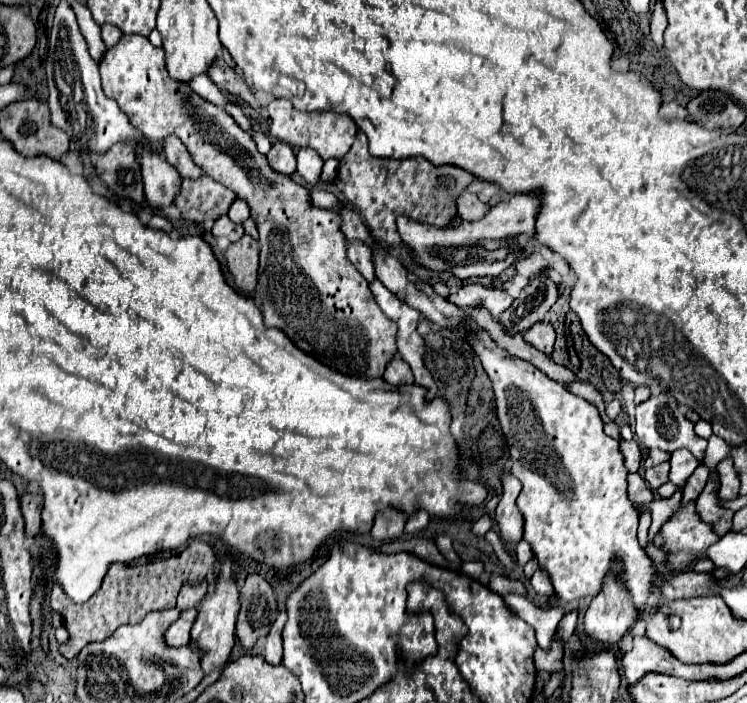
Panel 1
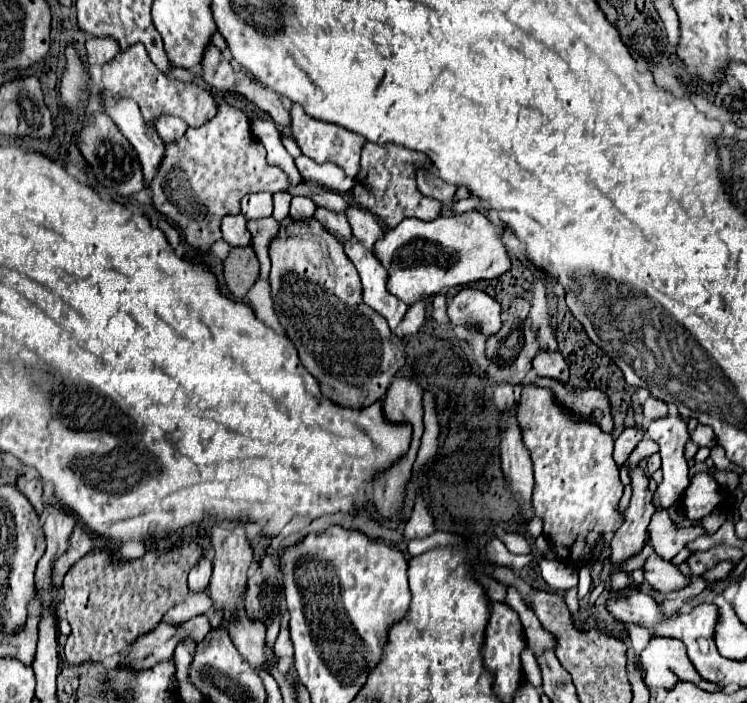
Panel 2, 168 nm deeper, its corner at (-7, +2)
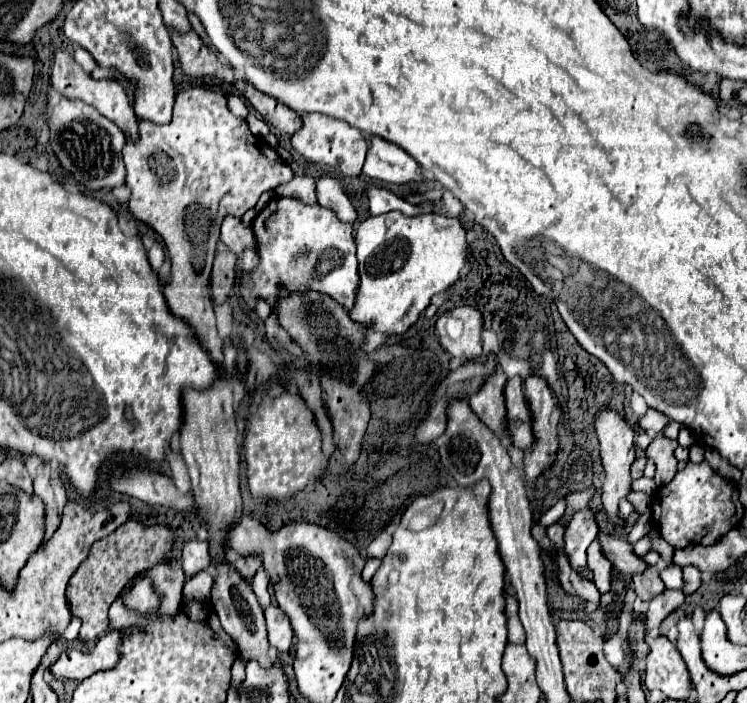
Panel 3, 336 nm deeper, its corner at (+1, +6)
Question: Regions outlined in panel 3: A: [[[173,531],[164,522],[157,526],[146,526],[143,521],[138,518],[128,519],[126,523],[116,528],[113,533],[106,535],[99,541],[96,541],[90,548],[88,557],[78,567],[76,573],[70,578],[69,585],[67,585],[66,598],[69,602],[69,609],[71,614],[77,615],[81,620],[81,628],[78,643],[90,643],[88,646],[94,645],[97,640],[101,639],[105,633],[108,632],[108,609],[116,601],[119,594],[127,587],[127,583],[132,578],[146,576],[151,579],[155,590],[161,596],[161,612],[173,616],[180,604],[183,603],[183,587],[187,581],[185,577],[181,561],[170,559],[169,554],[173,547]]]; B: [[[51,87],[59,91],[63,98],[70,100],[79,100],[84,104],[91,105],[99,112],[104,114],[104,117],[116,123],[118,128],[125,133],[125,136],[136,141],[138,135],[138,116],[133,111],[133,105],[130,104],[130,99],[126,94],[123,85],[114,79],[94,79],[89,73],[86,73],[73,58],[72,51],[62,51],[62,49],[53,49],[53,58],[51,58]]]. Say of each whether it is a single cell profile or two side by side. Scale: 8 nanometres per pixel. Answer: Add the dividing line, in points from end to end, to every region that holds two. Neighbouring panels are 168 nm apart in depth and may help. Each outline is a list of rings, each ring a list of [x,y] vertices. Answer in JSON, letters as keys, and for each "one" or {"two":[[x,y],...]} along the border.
{"A":{"two":[[169,559],[156,564],[141,574]]},"B":"one"}

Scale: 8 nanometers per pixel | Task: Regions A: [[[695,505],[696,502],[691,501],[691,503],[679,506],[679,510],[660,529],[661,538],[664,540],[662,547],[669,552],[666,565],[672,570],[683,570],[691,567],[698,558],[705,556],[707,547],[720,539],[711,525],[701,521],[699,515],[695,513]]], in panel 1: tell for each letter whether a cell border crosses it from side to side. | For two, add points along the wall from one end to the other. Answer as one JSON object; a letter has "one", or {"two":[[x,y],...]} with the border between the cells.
{"A":"one"}

